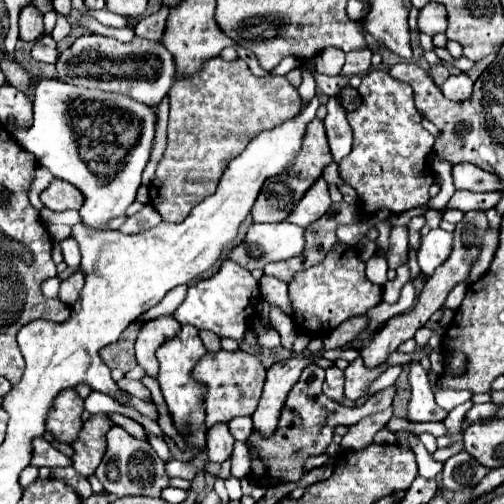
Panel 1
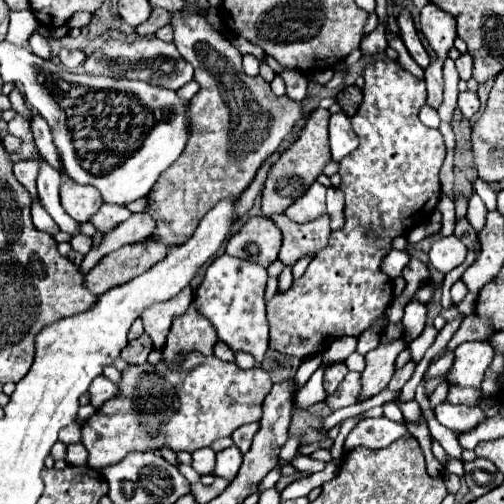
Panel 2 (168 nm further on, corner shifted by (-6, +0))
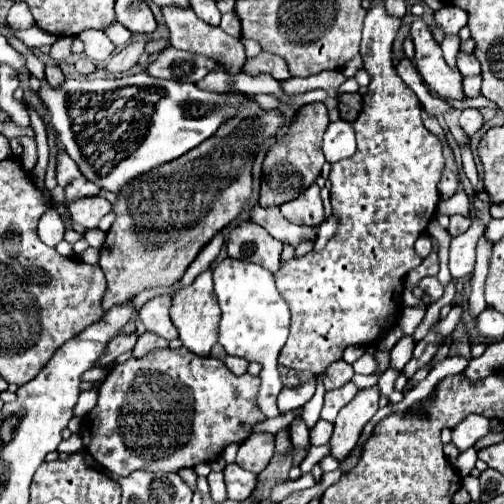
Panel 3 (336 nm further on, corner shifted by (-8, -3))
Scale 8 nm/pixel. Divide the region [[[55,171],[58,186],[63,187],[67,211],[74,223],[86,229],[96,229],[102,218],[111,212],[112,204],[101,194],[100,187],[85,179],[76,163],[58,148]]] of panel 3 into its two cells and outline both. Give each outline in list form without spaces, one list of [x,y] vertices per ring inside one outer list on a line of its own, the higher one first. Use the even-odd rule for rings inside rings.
[[[58,148],[58,163],[55,171],[58,186],[63,187],[65,192],[64,204],[70,204],[81,198],[93,198],[101,195],[100,187],[92,181],[85,179],[78,170],[76,163],[65,153],[65,150]]]
[[[101,194],[93,198],[81,198],[67,204],[67,211],[74,223],[86,229],[96,229],[102,218],[111,212],[112,204]]]

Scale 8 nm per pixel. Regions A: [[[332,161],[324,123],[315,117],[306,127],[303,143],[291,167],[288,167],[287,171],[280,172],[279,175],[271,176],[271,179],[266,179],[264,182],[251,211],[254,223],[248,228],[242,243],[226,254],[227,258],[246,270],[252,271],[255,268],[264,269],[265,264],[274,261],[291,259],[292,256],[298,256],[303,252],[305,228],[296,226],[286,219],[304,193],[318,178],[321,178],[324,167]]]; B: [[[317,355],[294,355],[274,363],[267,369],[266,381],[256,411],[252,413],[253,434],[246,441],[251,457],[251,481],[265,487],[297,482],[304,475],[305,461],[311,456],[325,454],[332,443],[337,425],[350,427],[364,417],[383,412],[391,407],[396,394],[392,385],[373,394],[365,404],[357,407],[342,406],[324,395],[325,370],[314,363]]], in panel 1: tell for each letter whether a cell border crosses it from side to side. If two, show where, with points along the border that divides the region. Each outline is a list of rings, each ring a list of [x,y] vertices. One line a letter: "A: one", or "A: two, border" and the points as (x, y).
A: two, border (285, 220), (269, 222), (254, 223)
B: two, border (313, 362), (303, 369), (287, 394), (275, 431), (270, 436), (253, 432)

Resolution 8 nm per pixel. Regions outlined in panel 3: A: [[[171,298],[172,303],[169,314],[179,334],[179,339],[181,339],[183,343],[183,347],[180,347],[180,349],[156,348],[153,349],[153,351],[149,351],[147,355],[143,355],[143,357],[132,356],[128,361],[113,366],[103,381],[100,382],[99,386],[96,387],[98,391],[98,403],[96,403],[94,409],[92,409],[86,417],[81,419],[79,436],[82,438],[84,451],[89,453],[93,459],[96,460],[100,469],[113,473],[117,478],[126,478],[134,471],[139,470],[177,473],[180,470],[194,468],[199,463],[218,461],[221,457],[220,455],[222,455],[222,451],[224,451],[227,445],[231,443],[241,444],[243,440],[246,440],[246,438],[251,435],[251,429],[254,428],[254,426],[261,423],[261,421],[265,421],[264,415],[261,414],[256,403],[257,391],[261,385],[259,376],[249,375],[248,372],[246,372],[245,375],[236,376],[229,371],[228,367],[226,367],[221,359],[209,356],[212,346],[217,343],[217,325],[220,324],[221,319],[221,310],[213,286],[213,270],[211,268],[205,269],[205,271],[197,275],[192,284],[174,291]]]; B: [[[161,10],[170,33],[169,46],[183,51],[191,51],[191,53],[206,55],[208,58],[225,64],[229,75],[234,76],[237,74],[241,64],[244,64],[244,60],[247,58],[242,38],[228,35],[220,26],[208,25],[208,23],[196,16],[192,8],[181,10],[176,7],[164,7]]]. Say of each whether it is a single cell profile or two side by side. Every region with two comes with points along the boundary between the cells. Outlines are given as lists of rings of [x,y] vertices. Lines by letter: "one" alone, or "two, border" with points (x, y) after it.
A: two, border (183, 346), (196, 354), (208, 356)
B: one

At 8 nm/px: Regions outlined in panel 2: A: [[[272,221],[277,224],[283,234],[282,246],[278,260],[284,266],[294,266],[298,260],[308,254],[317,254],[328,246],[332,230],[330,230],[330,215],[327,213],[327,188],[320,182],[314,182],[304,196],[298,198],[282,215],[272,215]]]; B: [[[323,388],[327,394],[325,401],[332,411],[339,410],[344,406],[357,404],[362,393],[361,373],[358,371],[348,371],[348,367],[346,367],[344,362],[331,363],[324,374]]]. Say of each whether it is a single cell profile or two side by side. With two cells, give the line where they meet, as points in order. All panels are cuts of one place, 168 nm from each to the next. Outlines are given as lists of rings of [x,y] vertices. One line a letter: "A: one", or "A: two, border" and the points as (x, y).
A: two, border (283, 213), (298, 222), (313, 220), (326, 213)
B: two, border (349, 371), (335, 390), (327, 395)

